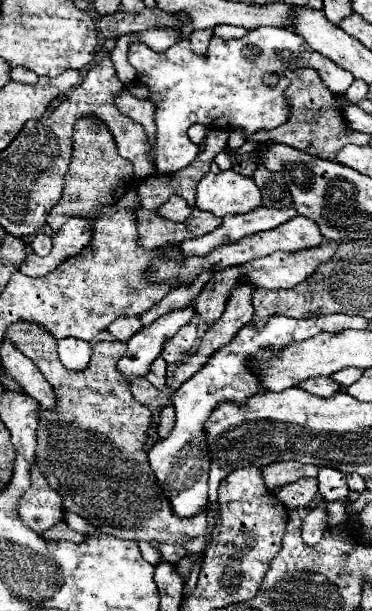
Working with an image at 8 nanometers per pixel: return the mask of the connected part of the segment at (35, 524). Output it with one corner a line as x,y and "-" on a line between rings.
36,465
32,467
32,485
18,503
18,513
20,519
36,533
44,533
64,519
60,493
48,485
46,477

